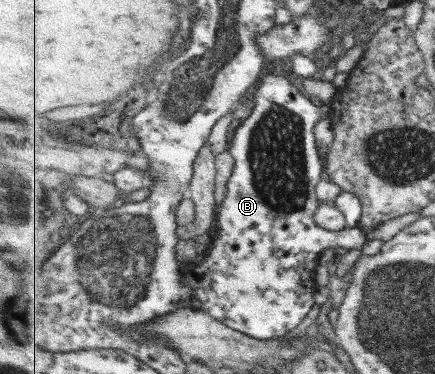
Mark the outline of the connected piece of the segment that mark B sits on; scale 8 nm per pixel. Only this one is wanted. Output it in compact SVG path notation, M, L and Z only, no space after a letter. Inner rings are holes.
M273 72L271 76L267 76L262 81L262 86L258 88L256 95L256 106L251 113L251 116L246 119L237 129L232 141L229 143L229 150L235 157L236 167L229 180L227 186L226 198L218 208L218 230L213 248L209 250L207 258L196 266L189 266L184 269L186 284L193 287L195 291L194 301L196 307L200 310L207 311L211 316L224 322L227 326L235 330L244 332L249 336L258 339L277 339L281 336L287 336L289 332L293 332L297 326L301 326L311 310L317 310L317 292L319 292L319 284L316 279L318 268L321 265L320 256L324 250L328 248L337 248L341 246L347 249L358 248L362 249L367 244L368 234L360 227L348 228L344 231L331 231L325 229L316 221L317 211L320 209L322 202L317 196L317 186L323 178L326 164L323 163L323 158L319 154L318 138L315 138L315 130L319 122L331 117L333 112L333 105L325 104L324 106L317 106L311 98L307 98L285 73Z

